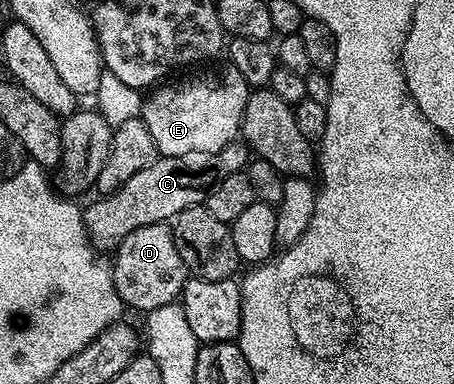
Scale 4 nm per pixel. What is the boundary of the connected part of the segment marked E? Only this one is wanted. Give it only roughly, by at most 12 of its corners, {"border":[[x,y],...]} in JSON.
{"border":[[224,67],[162,83],[140,119],[161,156],[238,139],[251,89]]}

